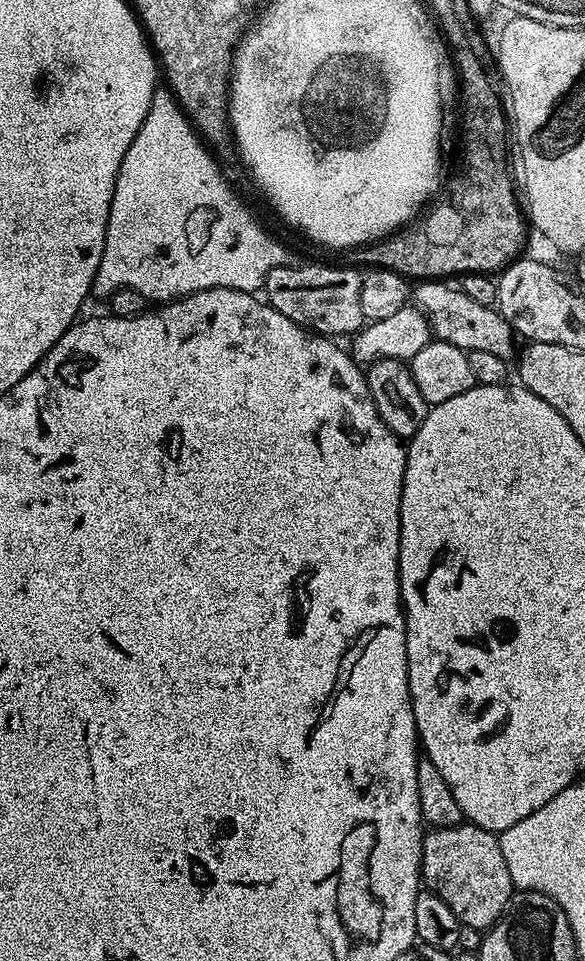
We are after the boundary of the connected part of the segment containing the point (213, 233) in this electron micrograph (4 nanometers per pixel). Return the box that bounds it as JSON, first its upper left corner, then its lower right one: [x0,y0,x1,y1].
[91,87,293,302]

